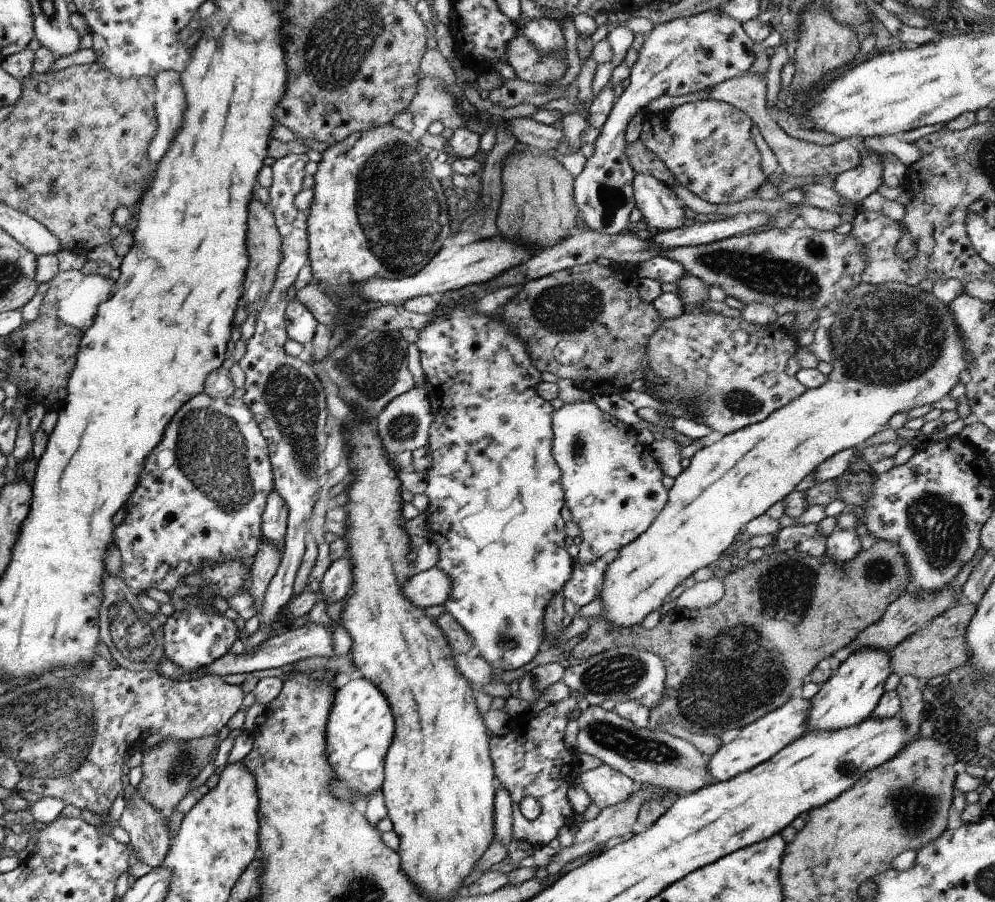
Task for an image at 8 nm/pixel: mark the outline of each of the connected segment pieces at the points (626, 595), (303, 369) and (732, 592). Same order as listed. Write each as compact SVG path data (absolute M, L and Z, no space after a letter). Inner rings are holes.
M887 282L887 284L870 285L861 283L859 286L853 288L853 294L847 302L839 302L839 306L834 306L835 320L831 322L829 328L829 338L831 338L831 360L829 364L831 372L827 374L827 382L823 382L819 388L813 390L805 389L805 392L795 398L793 402L785 404L783 408L775 410L773 414L769 414L765 420L756 422L740 428L735 432L728 435L723 435L722 438L707 447L701 447L690 458L689 465L682 469L677 476L673 477L673 484L667 489L667 502L663 505L661 512L653 519L653 522L647 527L645 532L642 532L633 542L622 546L616 558L605 568L603 574L603 584L601 584L601 592L597 600L603 606L603 612L599 614L601 618L605 618L611 626L616 626L617 630L624 628L631 628L631 626L640 625L641 620L652 611L658 610L663 603L665 596L667 596L675 586L682 584L681 582L688 576L691 576L699 568L712 566L713 563L718 561L722 554L728 551L729 545L734 542L737 534L743 531L747 522L751 519L757 518L763 514L769 506L775 504L778 500L786 497L793 487L797 486L807 474L811 474L823 460L827 460L833 454L854 448L861 445L867 438L871 438L875 432L879 432L887 426L887 420L897 414L897 412L909 412L911 408L919 408L925 405L930 407L931 404L940 401L948 396L949 390L959 382L965 379L967 366L969 362L965 362L965 350L961 346L961 338L957 332L957 326L953 322L953 314L947 308L947 304L941 302L932 292L924 292L918 286L912 287L907 284L897 284L897 282Z
M287 154L275 159L270 166L272 181L268 188L269 208L271 208L280 236L281 262L277 265L273 288L263 308L257 314L253 334L245 345L245 353L237 362L244 374L242 388L245 392L240 399L245 406L248 406L261 436L265 439L272 470L273 490L281 496L287 508L286 531L280 563L265 589L261 612L256 615L258 628L249 635L249 638L243 640L245 654L255 650L263 640L267 640L272 635L269 626L277 618L277 610L283 608L291 598L293 578L299 568L308 539L308 519L321 483L328 472L324 448L327 438L326 395L329 391L321 387L309 364L286 354L283 350L283 344L288 340L284 327L284 310L292 292L292 284L297 278L297 272L305 264L308 254L307 226L305 226L308 210L297 210L293 204L293 198L303 184L307 161L307 156Z
M877 540L867 550L860 550L851 562L835 564L824 554L813 557L794 551L773 552L767 560L757 559L747 562L740 568L720 574L719 577L723 583L723 594L721 594L719 601L714 602L711 606L706 606L704 609L676 608L669 610L665 616L659 617L652 630L653 638L657 636L661 645L661 654L658 657L665 668L665 682L663 683L661 700L659 700L657 708L653 708L653 718L649 718L649 726L653 726L653 722L665 723L665 718L669 718L669 722L673 722L673 718L676 718L677 726L681 726L681 730L688 730L689 734L719 737L726 730L741 729L760 716L777 710L785 701L798 694L799 688L807 681L808 674L817 666L819 660L828 658L835 650L849 645L859 632L865 630L867 626L875 624L877 620L881 620L885 607L889 606L909 587L909 574L907 574L905 560L901 556L901 548L893 542L887 542L887 540Z

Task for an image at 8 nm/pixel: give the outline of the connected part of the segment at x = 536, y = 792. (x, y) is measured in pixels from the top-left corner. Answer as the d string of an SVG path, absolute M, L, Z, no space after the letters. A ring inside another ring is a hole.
M574 697L563 698L536 714L528 715L525 728L488 739L495 786L503 786L511 798L512 839L527 842L533 848L557 837L559 828L569 825L574 817L567 798L567 786L577 784L578 778L575 778L569 762L565 764L567 752L563 744L563 728L569 719L568 713L575 709L577 700ZM525 796L533 796L540 804L541 812L533 820L523 818L519 812L519 801Z

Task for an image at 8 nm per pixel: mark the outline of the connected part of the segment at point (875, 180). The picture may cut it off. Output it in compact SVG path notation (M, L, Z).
M855 139L852 145L859 152L859 164L838 174L832 188L837 194L841 194L843 200L851 204L860 204L865 196L876 192L882 183L883 153L866 150L863 143Z

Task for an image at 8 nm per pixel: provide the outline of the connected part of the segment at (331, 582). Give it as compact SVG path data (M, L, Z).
M343 555L330 563L319 584L324 603L329 605L344 598L351 584L351 562Z

